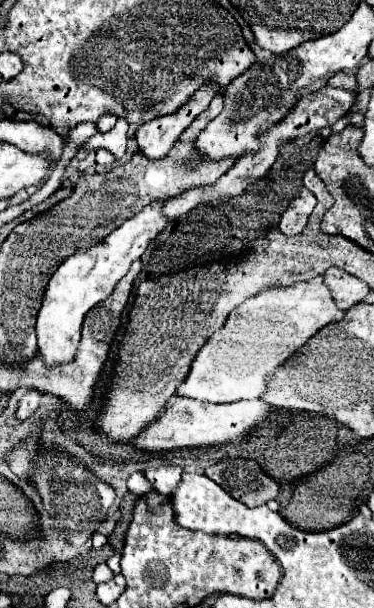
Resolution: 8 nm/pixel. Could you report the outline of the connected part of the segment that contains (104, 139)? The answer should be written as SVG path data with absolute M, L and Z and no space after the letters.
M118 119L116 125L114 125L114 129L90 137L85 144L82 143L82 145L78 147L78 151L96 151L98 147L104 147L104 149L112 151L116 159L120 159L126 153L127 131L128 123L126 123L126 119Z

